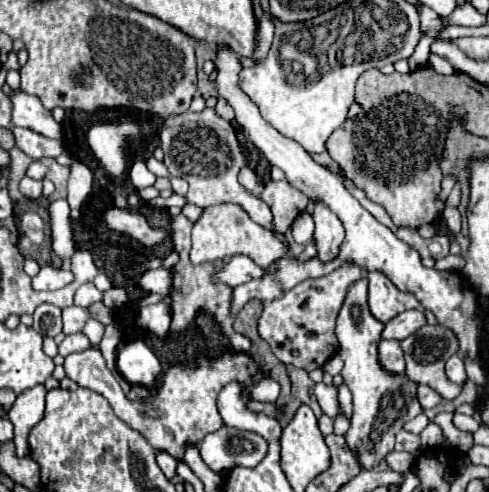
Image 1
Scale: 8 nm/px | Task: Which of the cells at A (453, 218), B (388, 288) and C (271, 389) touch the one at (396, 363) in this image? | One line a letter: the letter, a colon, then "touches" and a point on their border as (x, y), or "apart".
A: apart
B: apart
C: apart

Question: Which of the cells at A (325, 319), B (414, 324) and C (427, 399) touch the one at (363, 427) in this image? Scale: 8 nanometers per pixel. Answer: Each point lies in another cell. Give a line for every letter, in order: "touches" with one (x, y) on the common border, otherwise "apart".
A: touches (340, 310)
B: touches (382, 330)
C: touches (418, 399)

